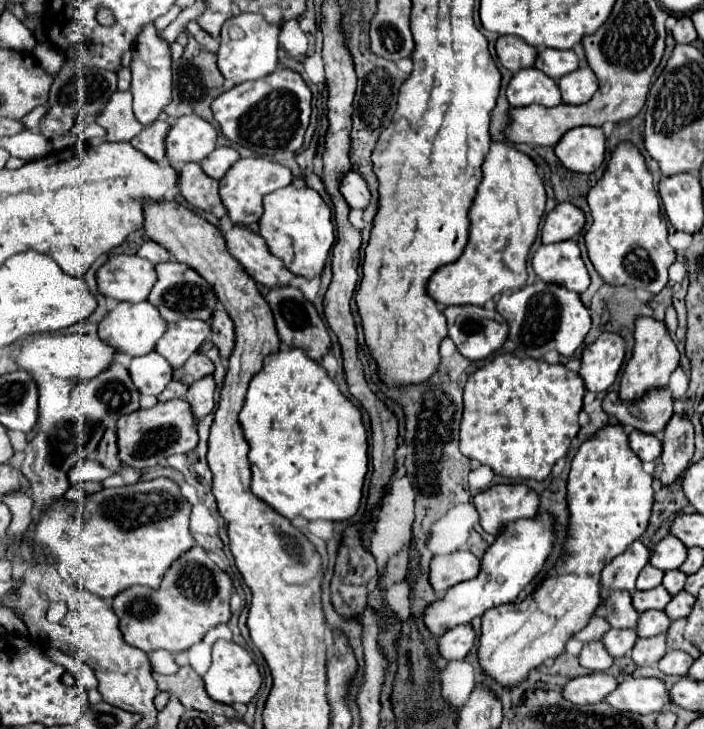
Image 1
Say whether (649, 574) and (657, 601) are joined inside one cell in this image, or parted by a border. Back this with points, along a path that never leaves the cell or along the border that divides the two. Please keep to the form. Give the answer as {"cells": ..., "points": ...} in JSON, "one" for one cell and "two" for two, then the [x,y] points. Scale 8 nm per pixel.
{"cells":"two","points":[[636,589],[645,591],[662,585]]}

